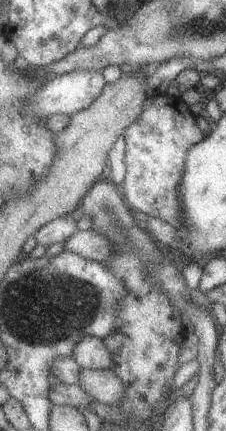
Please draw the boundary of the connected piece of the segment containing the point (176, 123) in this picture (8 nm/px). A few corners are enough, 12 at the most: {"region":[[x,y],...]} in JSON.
{"region":[[159,94],[127,131],[133,209],[187,227],[181,184],[207,137]]}

